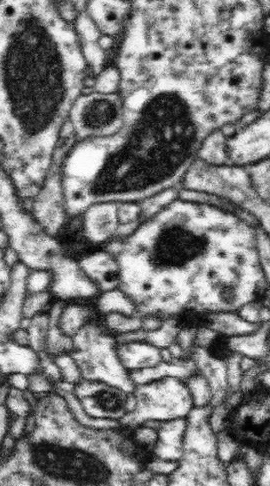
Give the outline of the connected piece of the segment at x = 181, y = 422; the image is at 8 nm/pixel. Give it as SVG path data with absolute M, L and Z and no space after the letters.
M186 418L161 421L157 430L158 439L151 452L164 461L177 462L183 454L185 431Z

